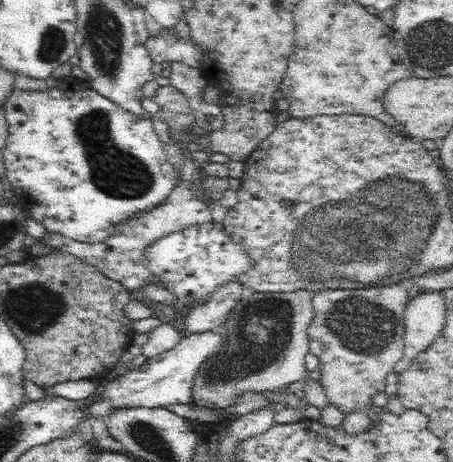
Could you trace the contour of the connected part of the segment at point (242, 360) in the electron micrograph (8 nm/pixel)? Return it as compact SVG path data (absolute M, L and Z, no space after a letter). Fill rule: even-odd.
M310 290L244 293L224 322L226 342L202 361L194 375L192 403L206 408L225 409L232 406L244 392L274 392L280 386L302 380L306 403L320 410L329 406L324 387L319 380L309 379L309 371L304 366L304 358L310 353L307 326L314 318L313 295Z

